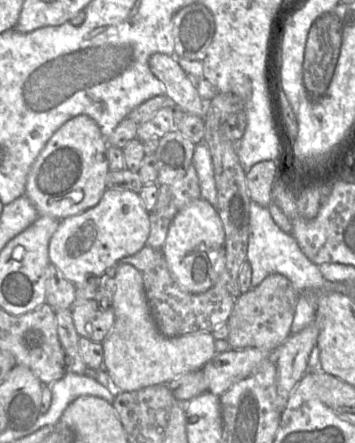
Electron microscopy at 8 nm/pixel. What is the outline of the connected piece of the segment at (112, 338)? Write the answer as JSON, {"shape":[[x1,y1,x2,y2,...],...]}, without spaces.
{"shape":[[121,264,116,270,111,308,114,311,114,324,101,342,103,368,121,391,167,385,183,374,202,369,216,354,211,333,194,332,169,338,159,332,147,303,143,272,131,264]]}

